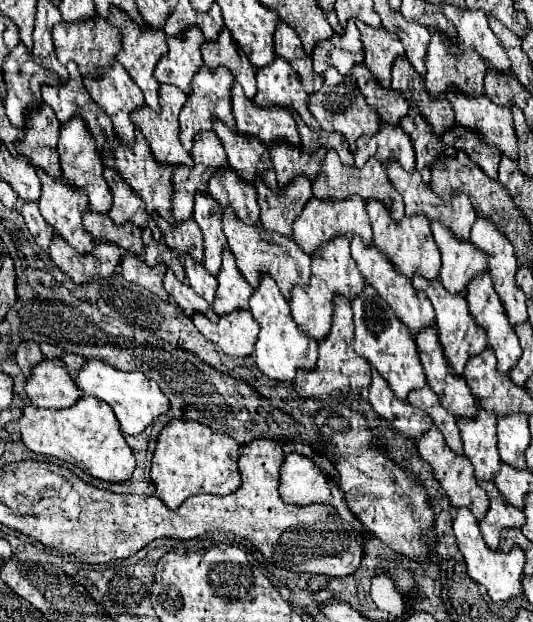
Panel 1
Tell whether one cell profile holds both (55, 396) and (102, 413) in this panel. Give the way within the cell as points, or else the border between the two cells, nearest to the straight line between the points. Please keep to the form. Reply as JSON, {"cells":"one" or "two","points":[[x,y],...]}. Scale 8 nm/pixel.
{"cells":"two","points":[[31,403],[40,408],[47,409],[59,410],[69,408],[78,402],[81,393]]}

